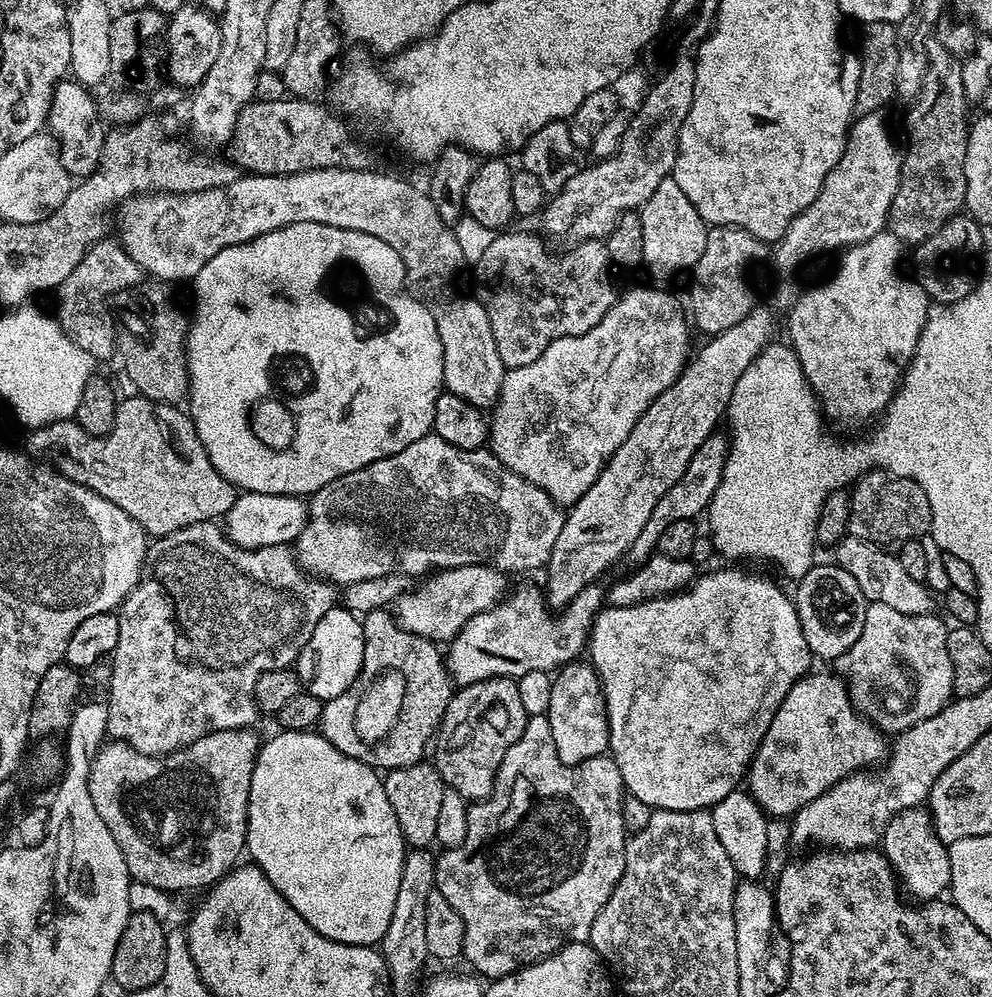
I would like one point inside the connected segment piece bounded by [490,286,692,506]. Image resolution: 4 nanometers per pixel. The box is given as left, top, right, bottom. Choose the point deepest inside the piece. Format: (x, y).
(558, 420)

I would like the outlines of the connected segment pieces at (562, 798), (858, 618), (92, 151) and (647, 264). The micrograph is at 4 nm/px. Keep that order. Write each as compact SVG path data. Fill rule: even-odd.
M547 715L530 716L522 730L522 738L506 750L506 758L502 758L502 766L498 766L498 774L494 778L494 786L484 800L477 800L468 804L466 814L466 836L456 848L444 848L435 857L436 879L435 889L440 891L446 902L458 910L458 918L462 918L464 927L463 959L468 959L477 968L481 977L488 976L489 981L500 980L510 976L519 968L526 968L530 964L537 964L547 956L552 956L559 948L568 944L582 944L588 940L590 930L594 926L594 918L606 906L610 894L614 894L614 886L624 873L624 842L626 829L622 822L622 806L626 789L622 782L622 774L618 770L616 761L611 755L595 756L584 760L580 764L563 764L558 758L558 750L554 746L554 734L550 734L550 722Z
M835 562L813 563L795 587L796 613L808 648L813 657L820 659L821 656L828 662L835 662L839 656L847 654L854 642L858 642L870 601L862 594L858 582L854 582L854 578L850 578L850 574L846 574L846 570L842 570Z
M74 78L60 80L48 112L47 125L59 145L62 164L71 177L80 180L98 169L106 135L106 128L98 122L98 110L89 92L91 91L85 85Z
M670 178L662 181L654 189L654 194L650 194L648 201L639 208L639 214L642 218L642 254L644 255L643 267L648 268L648 272L653 276L653 281L664 282L660 280L672 280L679 272L687 273L702 258L702 250L706 250L708 241L709 225L694 210L694 202L686 198L686 193L678 187L678 182Z

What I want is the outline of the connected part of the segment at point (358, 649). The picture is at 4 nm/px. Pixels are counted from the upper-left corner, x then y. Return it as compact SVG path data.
M337 606L325 614L318 626L314 626L310 642L306 642L298 654L294 671L303 691L323 701L333 700L356 681L363 657L364 626L361 617L343 606Z

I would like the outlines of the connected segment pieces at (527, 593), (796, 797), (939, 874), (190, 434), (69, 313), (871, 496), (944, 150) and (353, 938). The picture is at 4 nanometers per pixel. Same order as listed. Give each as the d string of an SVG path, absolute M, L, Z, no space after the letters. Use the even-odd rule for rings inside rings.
M599 583L587 584L582 594L573 598L557 615L560 616L557 620L552 617L555 616L553 609L549 608L537 585L536 588L532 584L513 587L500 603L466 622L447 645L446 663L453 685L473 684L495 676L518 678L530 674L530 670L552 674L573 663L579 657L576 655L585 651L592 624L605 603L606 592L600 587Z
M832 670L816 671L809 671L807 676L800 677L790 694L786 694L782 706L778 706L774 714L774 722L770 722L770 730L766 730L752 763L746 769L748 795L772 818L795 816L798 810L802 810L802 806L806 806L806 802L814 802L814 798L833 788L845 776L871 769L871 764L879 765L886 756L885 733L857 712L843 679Z
M908 808L892 817L880 844L907 895L912 894L918 898L917 901L927 902L941 897L951 887L948 847L938 838L932 824L932 815L927 809Z
M131 394L116 405L114 426L104 436L91 436L78 426L75 419L56 421L27 433L27 451L36 458L47 458L69 480L77 480L90 490L102 494L114 506L120 506L142 526L149 537L159 538L174 534L194 522L216 522L224 518L238 495L238 490L210 462L202 442L198 438L192 417L175 404L158 404L139 394Z
M105 238L93 244L88 252L74 266L74 270L55 289L56 311L54 317L60 324L61 330L67 334L82 350L92 356L93 361L108 360L117 355L116 332L100 317L96 307L100 300L112 296L115 292L124 292L127 288L135 289L141 283L142 273L138 262L126 254L126 250L115 239Z
M883 470L865 472L851 485L850 495L848 535L879 544L885 550L895 549L907 540L923 537L932 527L930 498L926 498L926 490L922 490L922 486L910 478L895 476Z
M937 42L928 45L928 69L920 97L908 112L908 148L903 149L898 194L890 202L887 231L899 238L901 245L915 246L930 234L938 234L951 216L964 208L966 194L966 146L970 101L962 90L962 63Z
M280 730L277 733L273 740L265 739L261 743L260 753L256 755L254 774L250 778L247 855L250 857L251 863L257 864L262 870L262 874L266 874L266 878L270 878L274 890L278 890L278 894L282 894L282 898L286 898L286 902L290 902L290 906L294 906L294 910L298 910L298 914L302 914L302 918L306 918L308 925L314 930L318 930L318 934L343 944L379 945L383 935L386 934L387 926L390 925L390 918L393 917L406 855L404 835L398 826L398 818L394 818L394 809L390 807L390 798L386 798L381 773L377 769L342 754L342 750L330 746L330 742L326 742L326 738L315 731Z

